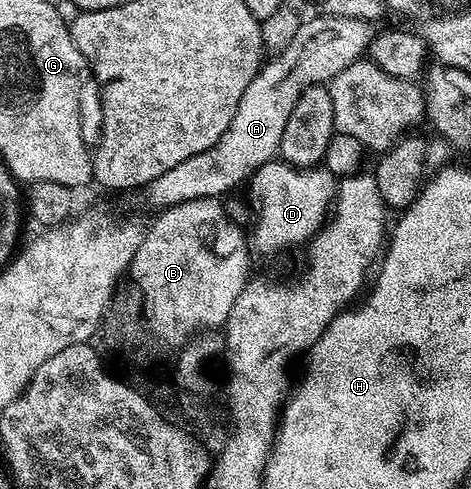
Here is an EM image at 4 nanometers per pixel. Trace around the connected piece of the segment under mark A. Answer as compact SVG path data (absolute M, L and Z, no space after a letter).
M307 17L300 32L292 36L292 44L277 51L271 57L274 59L271 62L269 59L259 69L252 84L244 88L244 96L240 96L240 104L236 108L236 116L232 116L228 124L228 132L224 132L208 152L188 156L188 160L176 164L176 168L164 172L164 176L156 176L156 180L144 187L148 205L161 212L185 201L221 199L222 194L253 178L266 162L275 161L284 136L284 124L288 124L288 116L292 116L292 108L296 100L300 100L300 92L309 86L329 84L336 75L344 72L344 68L348 68L348 64L359 61L369 51L370 41L376 33L375 27L364 19L321 17Z

